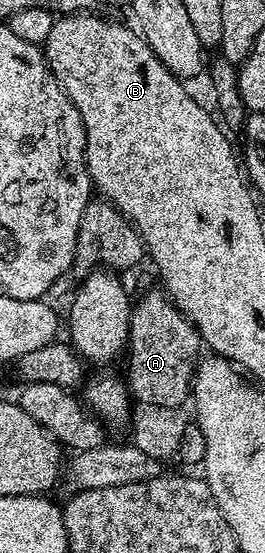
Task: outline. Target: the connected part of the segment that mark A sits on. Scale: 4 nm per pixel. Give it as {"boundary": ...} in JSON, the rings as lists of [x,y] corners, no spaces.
{"boundary":[[[160,289],[146,291],[133,306],[134,334],[128,346],[129,394],[151,408],[160,406],[178,409],[191,396],[191,379],[195,359],[202,349],[197,329]]]}

